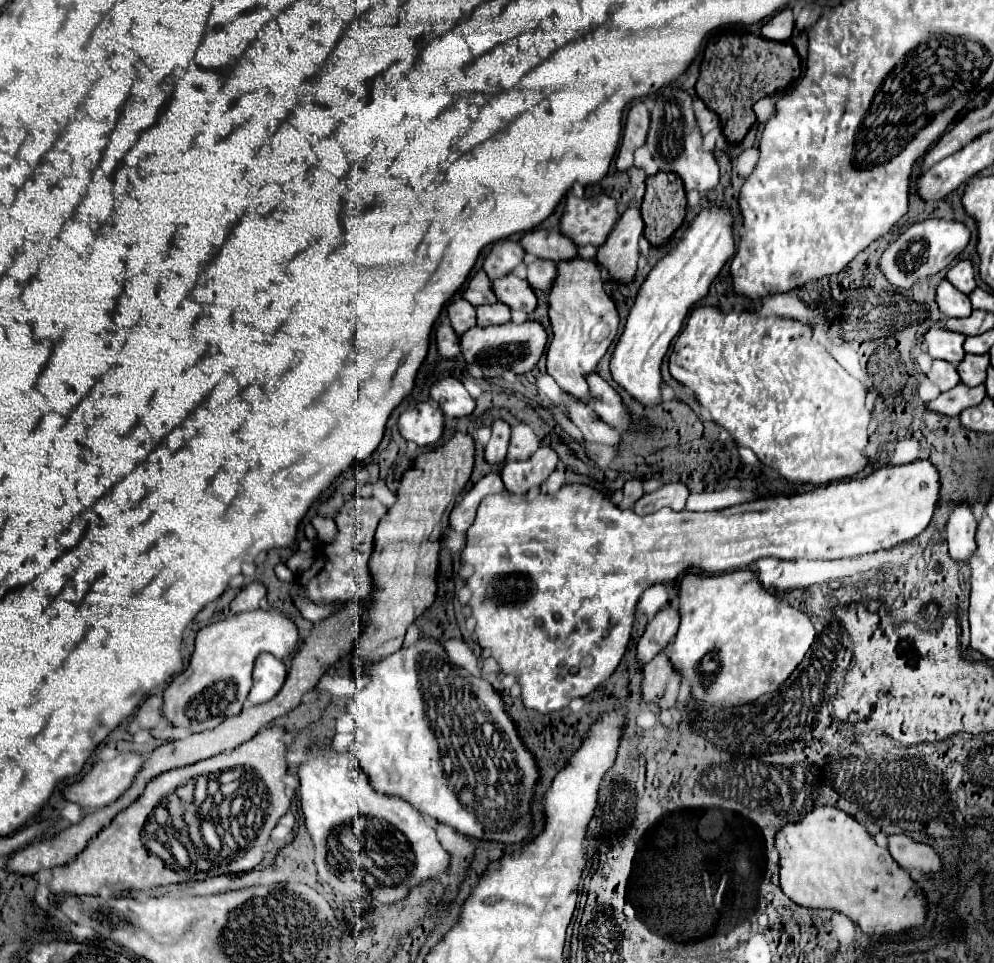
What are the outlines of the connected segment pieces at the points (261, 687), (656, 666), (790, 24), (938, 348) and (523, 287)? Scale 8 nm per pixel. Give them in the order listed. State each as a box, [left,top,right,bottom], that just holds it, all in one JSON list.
[[249,654,287,704],[641,650,681,710],[695,8,801,144],[923,326,967,366],[493,274,537,314]]

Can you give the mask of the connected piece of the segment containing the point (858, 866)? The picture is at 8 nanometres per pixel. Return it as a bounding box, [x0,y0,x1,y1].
[775,806,943,936]

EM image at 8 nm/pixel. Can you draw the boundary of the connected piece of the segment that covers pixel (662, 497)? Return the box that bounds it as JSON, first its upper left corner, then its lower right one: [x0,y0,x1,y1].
[633,484,689,514]

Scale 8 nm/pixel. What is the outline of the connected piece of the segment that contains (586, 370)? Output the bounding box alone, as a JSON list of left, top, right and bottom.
[547,258,619,402]

